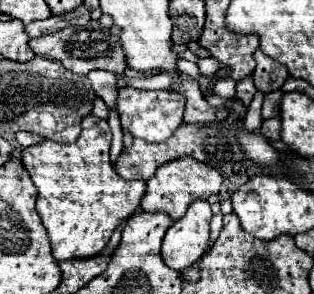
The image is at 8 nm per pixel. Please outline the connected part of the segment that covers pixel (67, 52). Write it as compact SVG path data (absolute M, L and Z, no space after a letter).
M88 21L86 27L70 25L52 35L30 39L30 47L36 55L50 55L52 59L58 59L60 63L64 63L64 67L68 71L78 73L78 75L88 75L94 69L104 69L104 71L110 71L120 77L120 75L124 75L124 71L128 67L126 55L122 51L122 43L120 43L120 29L114 29L114 27L108 29L100 21Z

